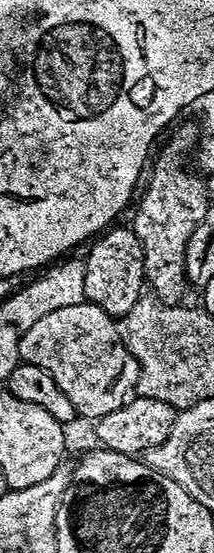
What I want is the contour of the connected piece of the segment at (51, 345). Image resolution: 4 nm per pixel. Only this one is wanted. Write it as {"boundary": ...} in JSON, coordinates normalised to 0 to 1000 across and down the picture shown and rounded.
{"boundary":[[[407,542],[360,548],[355,553],[271,555],[117,595],[93,608],[89,640],[107,656],[220,669],[224,676],[262,685],[280,705],[322,716],[350,747],[411,759],[458,758],[486,749],[519,747],[523,741],[570,738],[640,703],[645,656],[589,629],[537,577]]]}

